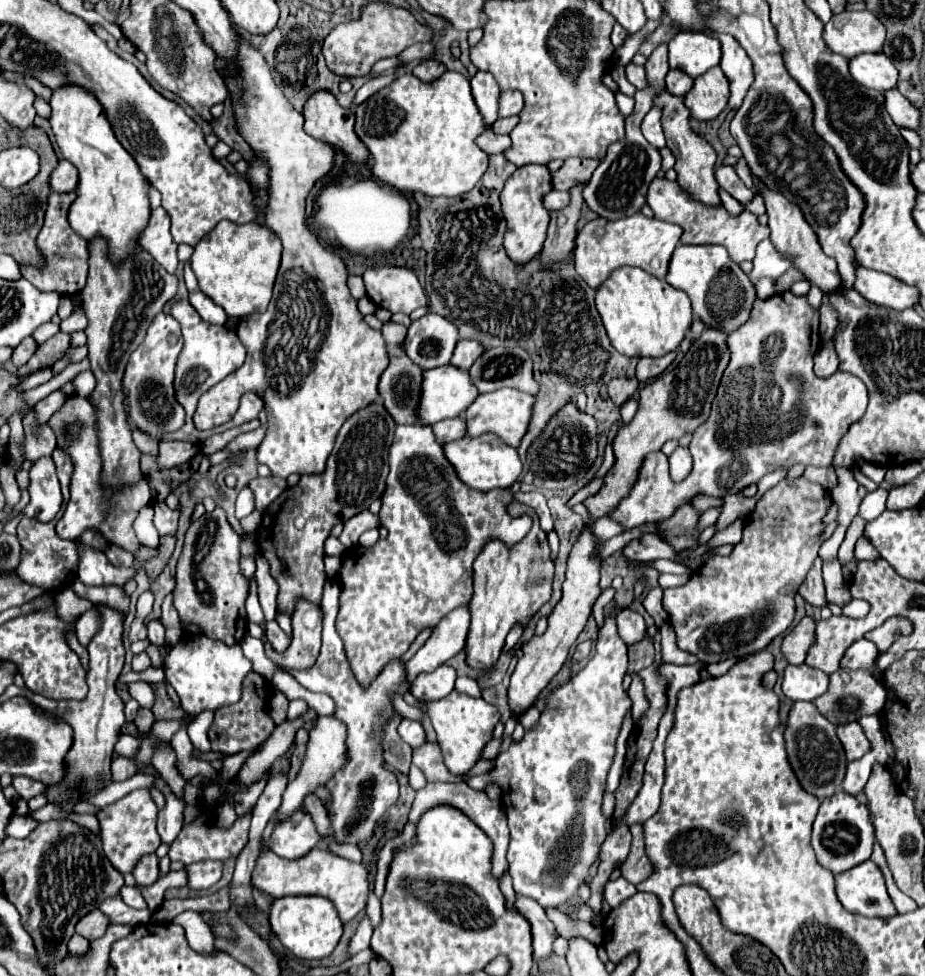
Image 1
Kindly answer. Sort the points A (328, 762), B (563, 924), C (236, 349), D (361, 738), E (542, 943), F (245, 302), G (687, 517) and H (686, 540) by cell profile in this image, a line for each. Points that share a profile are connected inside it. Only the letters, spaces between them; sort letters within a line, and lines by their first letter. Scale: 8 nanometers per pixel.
A
B
C
D
E
F
G H

